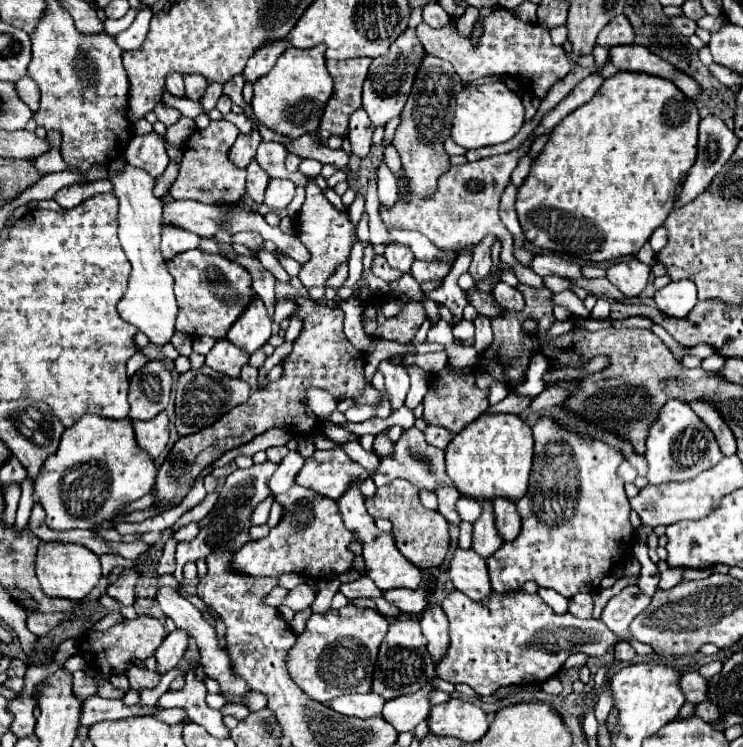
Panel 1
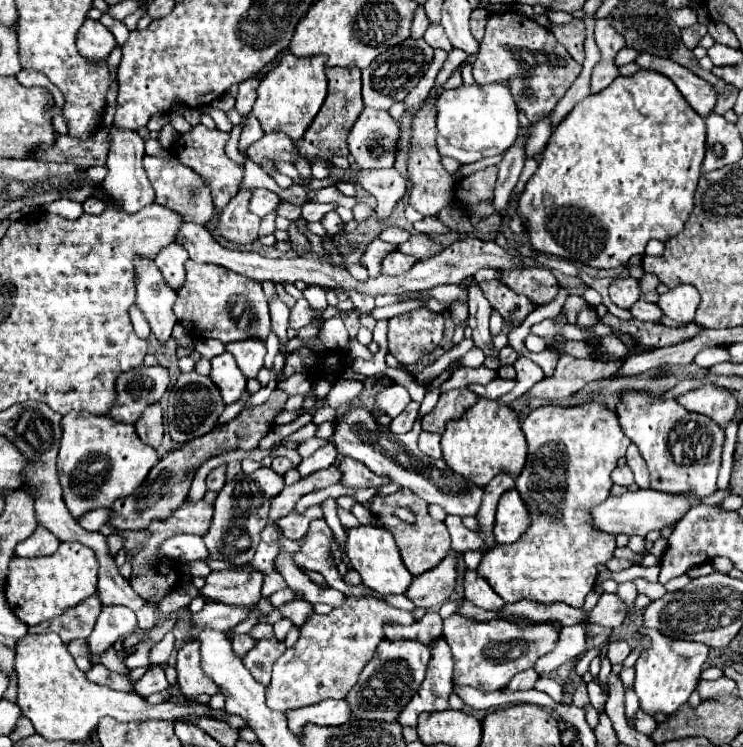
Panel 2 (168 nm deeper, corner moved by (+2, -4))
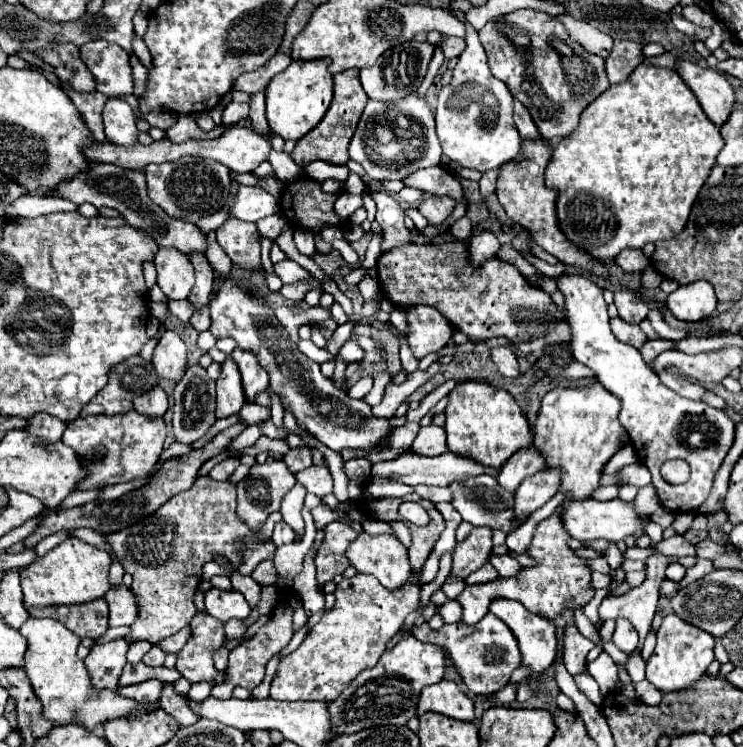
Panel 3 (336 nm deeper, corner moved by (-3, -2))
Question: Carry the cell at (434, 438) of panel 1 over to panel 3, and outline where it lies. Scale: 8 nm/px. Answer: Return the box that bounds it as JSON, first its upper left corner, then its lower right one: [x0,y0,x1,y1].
[412,425,446,457]

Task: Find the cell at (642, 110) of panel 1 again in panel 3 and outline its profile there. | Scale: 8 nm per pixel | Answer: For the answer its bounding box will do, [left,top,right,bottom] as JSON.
[546,63,724,261]

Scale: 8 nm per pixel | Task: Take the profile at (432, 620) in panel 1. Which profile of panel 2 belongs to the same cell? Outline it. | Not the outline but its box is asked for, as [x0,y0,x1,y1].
[397,637,453,727]

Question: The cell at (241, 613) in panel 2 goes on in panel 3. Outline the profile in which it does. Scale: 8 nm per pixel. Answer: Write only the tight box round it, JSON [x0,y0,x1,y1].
[156,627,190,653]

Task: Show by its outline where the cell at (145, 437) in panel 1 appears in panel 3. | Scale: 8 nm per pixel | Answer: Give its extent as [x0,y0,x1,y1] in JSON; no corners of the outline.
[134,387,168,417]

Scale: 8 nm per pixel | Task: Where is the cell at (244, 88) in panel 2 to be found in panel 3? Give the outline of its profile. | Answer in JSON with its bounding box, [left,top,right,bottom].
[222,103,248,127]

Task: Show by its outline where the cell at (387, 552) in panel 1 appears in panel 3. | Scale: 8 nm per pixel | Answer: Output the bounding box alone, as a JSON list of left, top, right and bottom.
[346,533,410,589]

